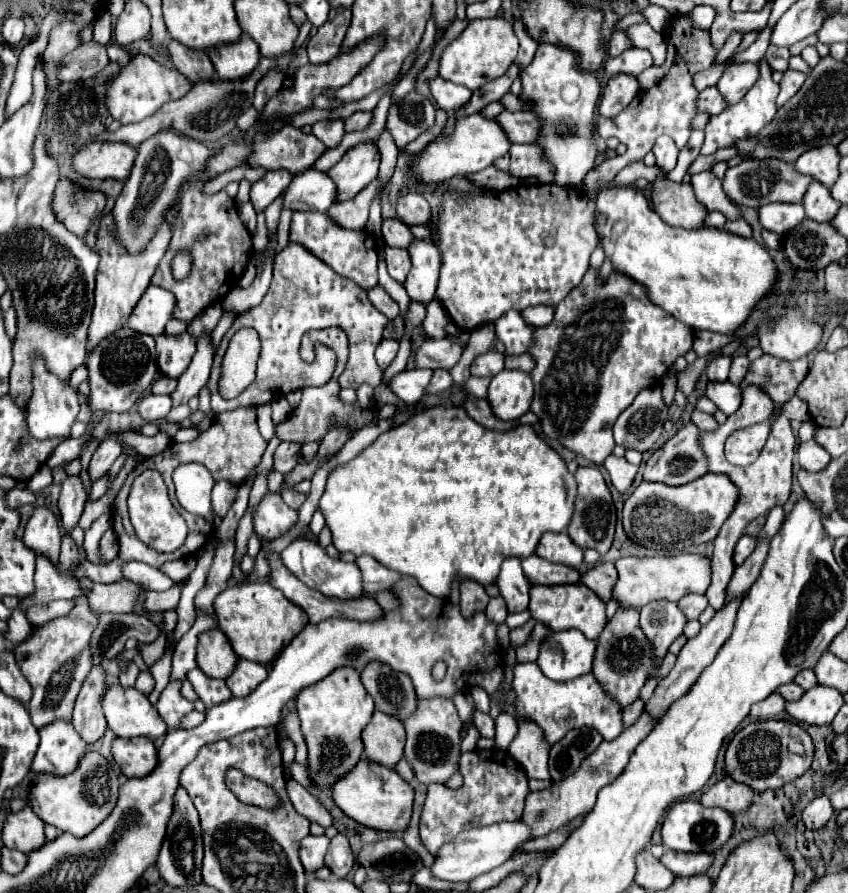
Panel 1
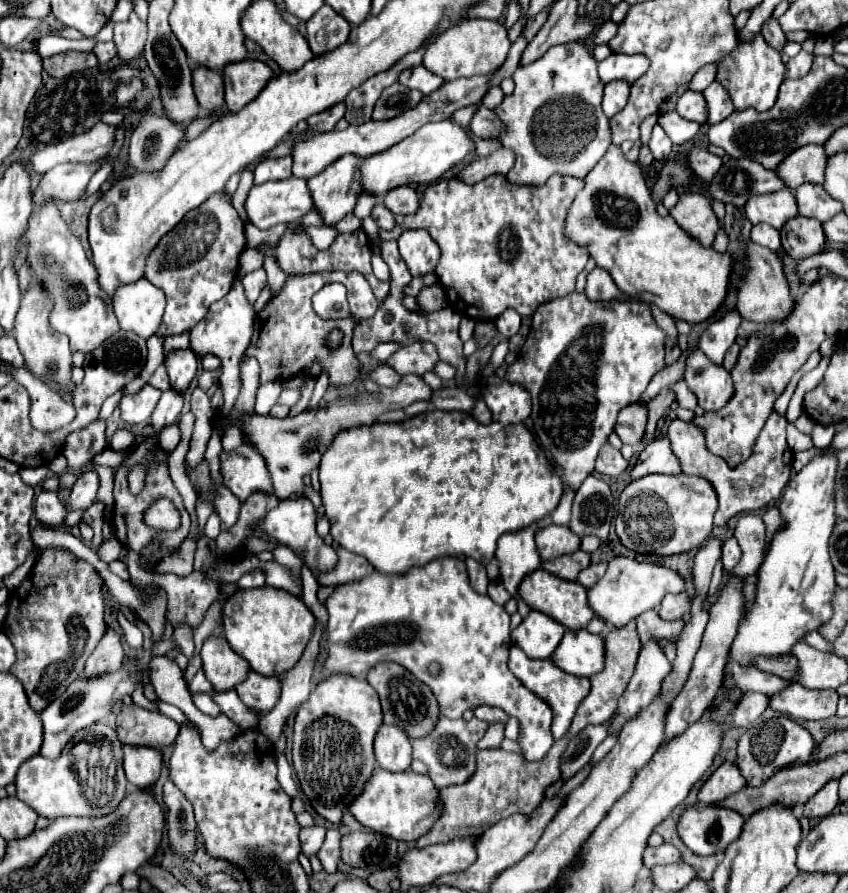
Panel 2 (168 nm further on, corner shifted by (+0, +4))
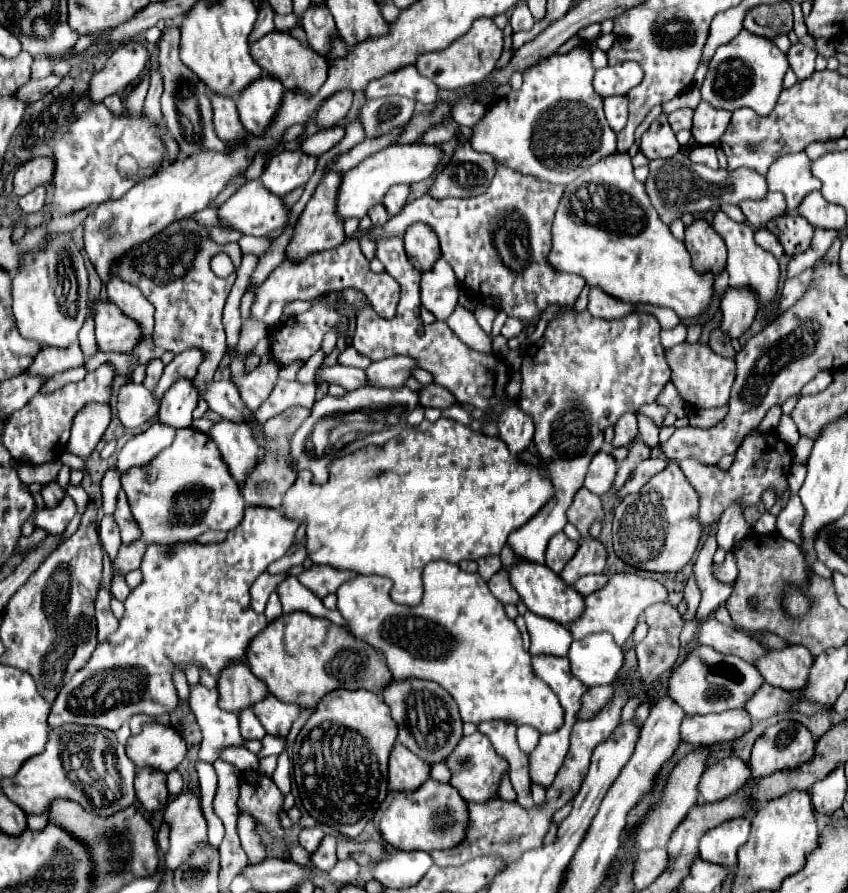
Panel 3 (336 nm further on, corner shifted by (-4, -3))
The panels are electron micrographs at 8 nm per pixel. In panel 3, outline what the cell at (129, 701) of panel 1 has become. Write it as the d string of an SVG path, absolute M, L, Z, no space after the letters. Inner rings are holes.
M144 723L138 735L130 735L126 751L136 767L148 765L162 773L170 773L186 757L186 741L174 727Z

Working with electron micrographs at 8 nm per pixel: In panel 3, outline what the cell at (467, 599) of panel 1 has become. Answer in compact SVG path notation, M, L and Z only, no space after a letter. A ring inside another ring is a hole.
M492 555L492 557L482 557L478 559L478 575L482 575L482 579L490 579L496 571L500 571L500 557Z

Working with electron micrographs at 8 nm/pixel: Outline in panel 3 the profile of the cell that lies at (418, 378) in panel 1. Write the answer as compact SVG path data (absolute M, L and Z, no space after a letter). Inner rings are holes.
M342 365L322 367L322 369L318 369L318 375L320 375L322 381L342 385L348 391L354 391L354 389L360 389L360 387L368 385L366 371L354 369L354 367L342 367Z

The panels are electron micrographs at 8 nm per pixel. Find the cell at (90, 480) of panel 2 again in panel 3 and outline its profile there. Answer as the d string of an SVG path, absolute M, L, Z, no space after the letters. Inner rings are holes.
M66 495L54 509L46 509L44 507L44 509L36 511L34 525L46 529L52 535L60 535L66 529L66 525L72 521L72 517L76 515L76 511L78 509L76 509L74 499L70 495Z

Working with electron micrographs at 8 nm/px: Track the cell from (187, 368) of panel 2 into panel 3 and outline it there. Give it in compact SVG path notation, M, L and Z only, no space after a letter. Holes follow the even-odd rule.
M180 379L164 393L164 399L160 401L158 419L160 423L172 425L176 429L190 427L196 403L198 403L196 387L192 385L190 379Z

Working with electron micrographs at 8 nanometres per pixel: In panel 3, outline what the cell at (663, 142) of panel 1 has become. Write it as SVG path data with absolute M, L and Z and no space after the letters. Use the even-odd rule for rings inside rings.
M660 115L640 139L642 153L652 159L670 159L680 151L674 131L668 127L666 115Z

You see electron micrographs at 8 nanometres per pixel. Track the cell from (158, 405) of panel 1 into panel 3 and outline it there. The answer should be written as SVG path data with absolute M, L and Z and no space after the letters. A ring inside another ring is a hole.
M122 385L118 391L118 417L124 427L142 427L158 413L160 401L144 385Z

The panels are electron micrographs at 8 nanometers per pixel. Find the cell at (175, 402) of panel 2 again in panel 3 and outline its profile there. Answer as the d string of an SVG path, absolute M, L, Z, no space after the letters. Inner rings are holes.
M156 421L148 431L132 437L118 455L118 471L126 471L134 465L146 465L152 457L156 457L162 449L172 443L176 437L176 427L162 427L160 421Z

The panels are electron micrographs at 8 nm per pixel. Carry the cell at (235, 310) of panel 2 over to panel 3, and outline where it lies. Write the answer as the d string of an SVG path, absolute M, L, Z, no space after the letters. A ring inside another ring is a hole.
M182 351L180 355L174 357L174 361L170 365L166 365L164 375L162 375L154 395L160 399L170 389L170 385L180 377L194 379L198 367L200 367L200 351Z

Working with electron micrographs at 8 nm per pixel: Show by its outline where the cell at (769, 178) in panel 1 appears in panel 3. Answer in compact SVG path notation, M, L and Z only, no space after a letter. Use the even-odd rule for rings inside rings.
M674 155L670 159L654 159L650 161L650 175L646 181L646 191L660 219L670 225L672 219L682 217L684 213L704 213L712 209L720 209L720 205L740 205L742 201L758 201L768 193L766 179L752 169L740 167L736 171L710 169L706 165L696 165L688 159L688 155Z

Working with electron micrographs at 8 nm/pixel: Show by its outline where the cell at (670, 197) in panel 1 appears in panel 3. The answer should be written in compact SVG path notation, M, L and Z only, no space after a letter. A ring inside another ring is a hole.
M694 219L692 225L686 227L684 245L692 255L692 265L696 271L712 271L716 275L726 267L724 239L716 235L708 221Z

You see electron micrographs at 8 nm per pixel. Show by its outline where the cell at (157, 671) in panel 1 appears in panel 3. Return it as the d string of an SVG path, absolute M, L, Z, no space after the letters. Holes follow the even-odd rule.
M227 747L221 752L219 758L239 767L240 772L248 771L249 769L250 771L258 771L259 769L257 756L243 747Z

